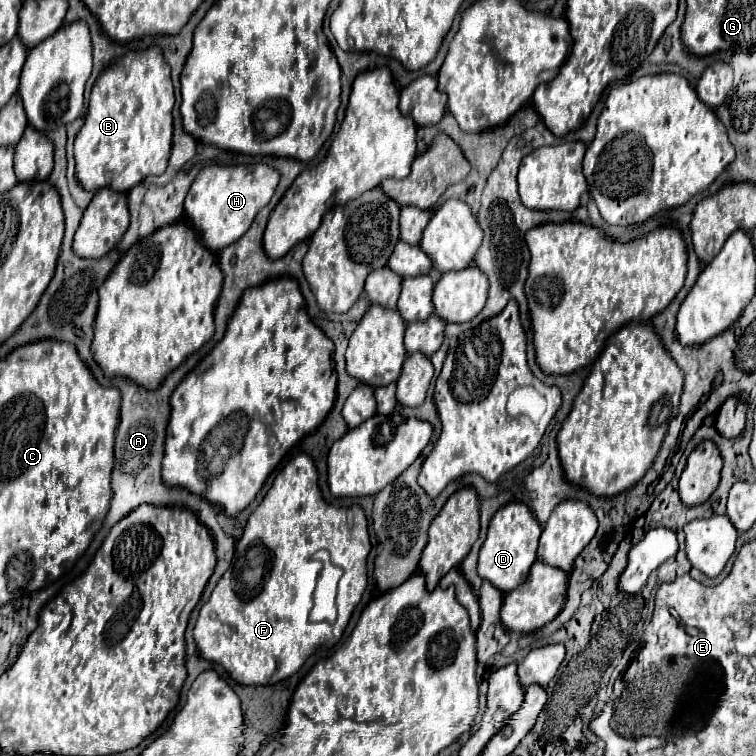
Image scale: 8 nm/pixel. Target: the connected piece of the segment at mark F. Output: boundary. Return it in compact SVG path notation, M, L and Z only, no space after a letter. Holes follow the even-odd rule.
M307 453L297 455L277 473L265 499L251 513L245 533L237 541L233 565L219 579L209 601L199 611L193 637L201 657L223 665L229 677L241 685L273 685L277 681L291 677L293 673L299 671L299 667L317 647L333 647L341 639L343 629L367 585L365 559L369 551L371 543L363 509L357 505L345 509L325 503L317 485L317 469L313 465L313 459ZM319 549L329 549L331 561L343 569L337 599L339 615L333 625L309 621L309 611L313 607L315 577L319 575L317 561L311 561L311 557Z

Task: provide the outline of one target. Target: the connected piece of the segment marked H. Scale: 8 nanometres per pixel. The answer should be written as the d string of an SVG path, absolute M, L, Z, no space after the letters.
M212 163L203 167L185 197L185 215L199 233L203 245L211 251L235 243L253 223L257 211L269 203L277 187L277 171L265 163L224 165Z

